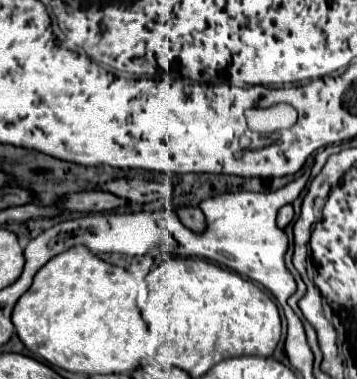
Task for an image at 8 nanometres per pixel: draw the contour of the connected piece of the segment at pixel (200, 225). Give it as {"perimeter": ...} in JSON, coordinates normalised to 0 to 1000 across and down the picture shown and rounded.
{"perimeter":[[[510,546],[510,551],[493,557],[493,567],[504,573],[504,583],[510,583],[527,604],[538,604],[538,609],[549,609],[549,615],[577,609],[577,573],[571,573],[571,562],[566,562],[555,546]]]}

